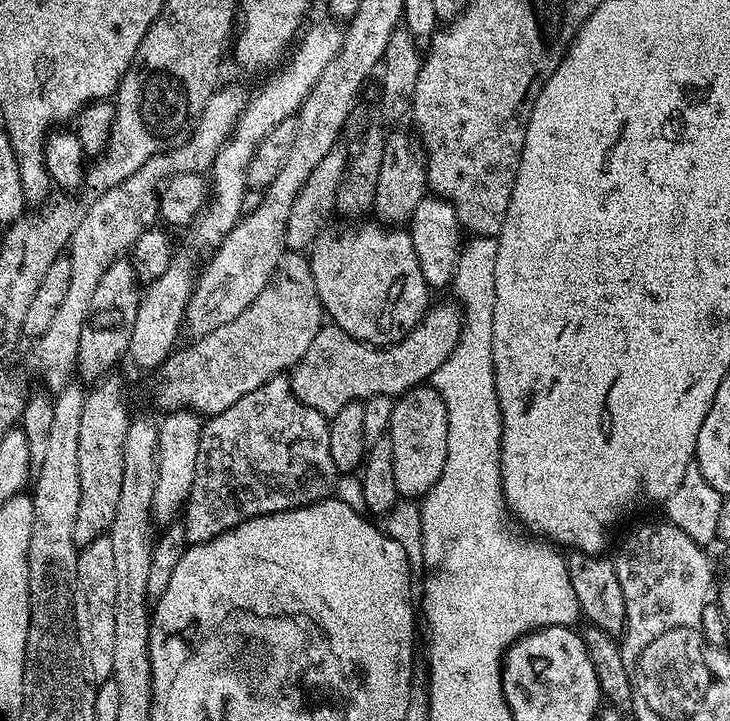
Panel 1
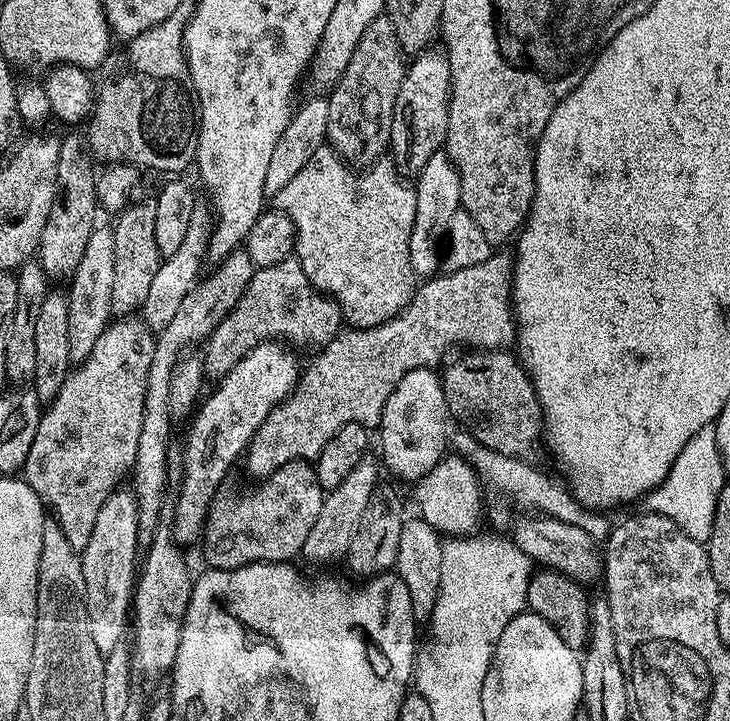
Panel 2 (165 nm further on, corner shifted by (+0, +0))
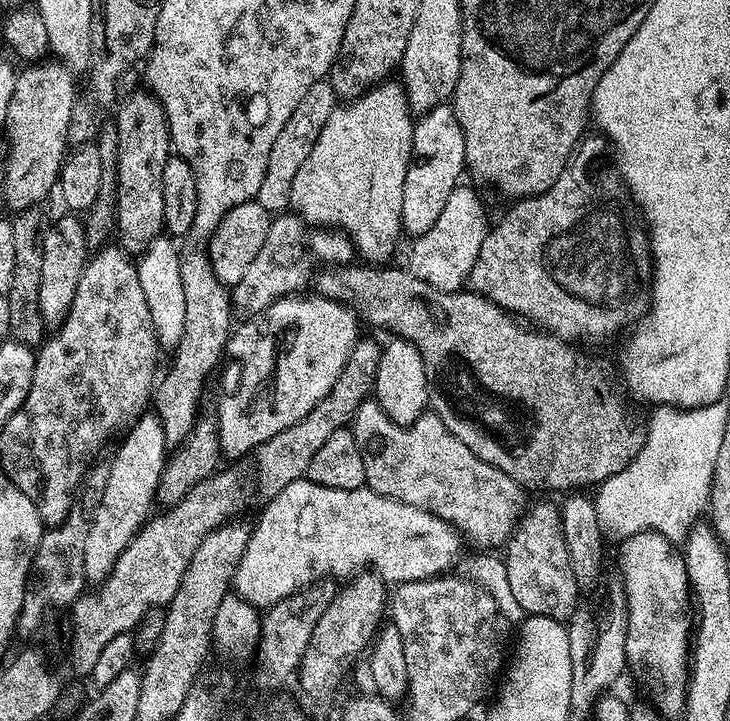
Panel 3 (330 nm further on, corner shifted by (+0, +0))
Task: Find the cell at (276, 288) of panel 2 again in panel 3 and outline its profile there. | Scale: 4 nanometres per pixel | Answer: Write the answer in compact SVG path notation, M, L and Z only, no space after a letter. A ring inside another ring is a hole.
M295 214L277 215L270 226L270 234L266 234L266 242L262 242L262 250L258 250L254 262L246 266L246 274L242 274L242 278L231 285L233 309L239 315L241 312L241 317L244 318L256 316L283 296L303 293L307 289L304 287L313 283L316 264L344 266L353 256L352 239L345 232L331 228L313 228Z

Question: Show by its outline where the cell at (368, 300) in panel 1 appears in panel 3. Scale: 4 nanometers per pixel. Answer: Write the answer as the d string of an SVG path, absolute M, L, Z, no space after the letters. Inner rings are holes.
M389 78L383 84L376 84L368 92L361 94L356 100L341 103L326 118L326 126L322 126L322 134L318 134L318 142L314 142L314 150L310 150L306 162L298 169L294 182L290 185L290 202L288 208L299 216L305 224L313 228L331 228L345 232L352 239L353 249L358 253L359 259L364 262L388 262L396 252L396 243L402 237L402 190L406 186L406 174L408 165L412 162L412 129L414 127L414 113L408 107L408 99L404 93L403 83Z

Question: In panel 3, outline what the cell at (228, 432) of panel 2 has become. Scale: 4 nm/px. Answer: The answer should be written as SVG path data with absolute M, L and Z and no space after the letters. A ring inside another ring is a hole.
M315 294L283 296L266 306L266 310L240 323L229 336L226 349L227 359L232 359L240 367L240 377L236 380L236 389L226 393L214 409L221 453L232 460L247 452L248 455L255 453L259 444L306 418L306 414L310 414L310 410L314 410L314 406L334 390L334 382L338 382L356 341L362 336L361 321L349 305Z

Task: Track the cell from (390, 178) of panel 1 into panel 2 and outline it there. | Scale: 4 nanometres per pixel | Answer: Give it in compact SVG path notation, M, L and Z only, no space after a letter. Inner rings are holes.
M424 50L411 57L404 70L398 98L394 98L388 148L390 159L401 174L420 173L422 166L441 149L448 132L448 96L452 92L448 58L443 51L430 51Z

